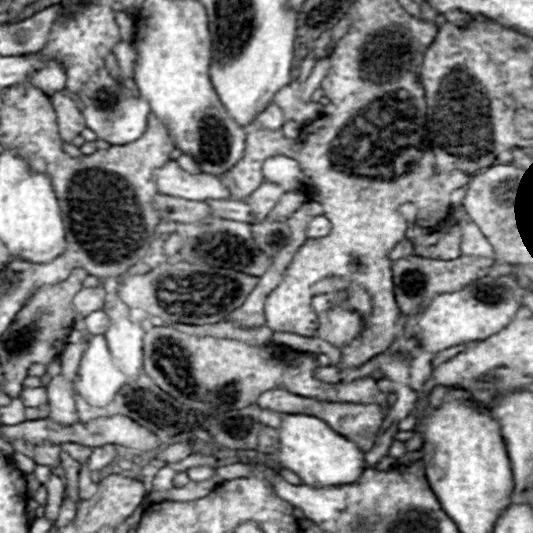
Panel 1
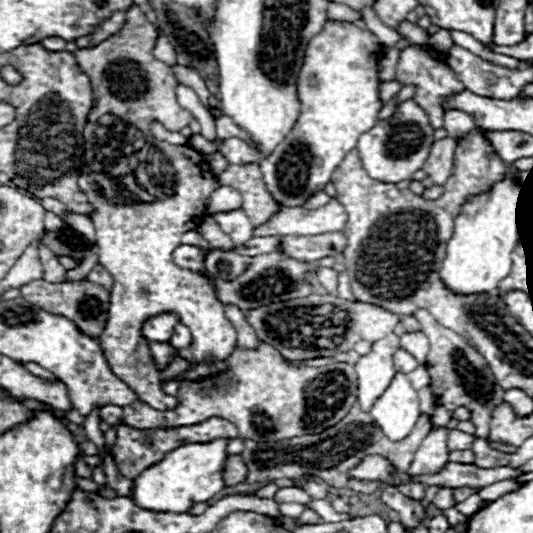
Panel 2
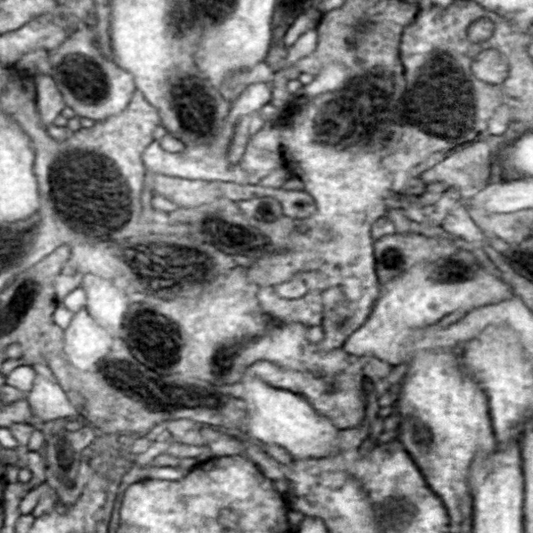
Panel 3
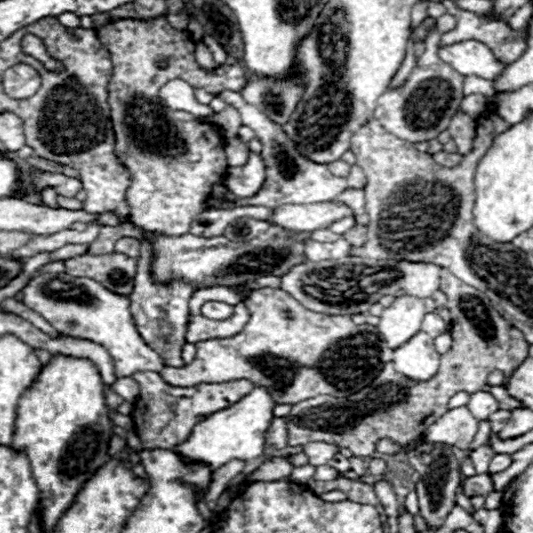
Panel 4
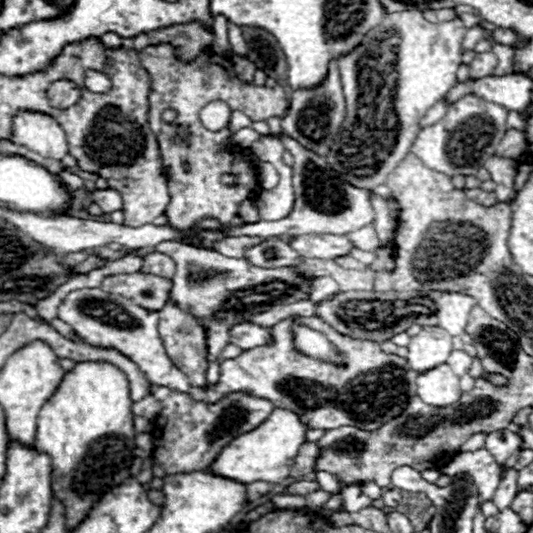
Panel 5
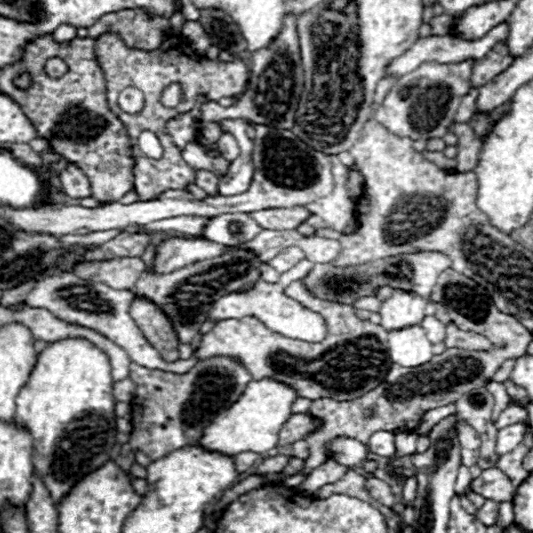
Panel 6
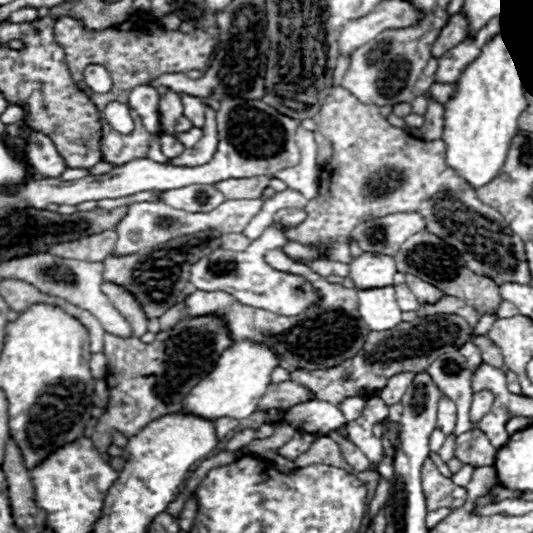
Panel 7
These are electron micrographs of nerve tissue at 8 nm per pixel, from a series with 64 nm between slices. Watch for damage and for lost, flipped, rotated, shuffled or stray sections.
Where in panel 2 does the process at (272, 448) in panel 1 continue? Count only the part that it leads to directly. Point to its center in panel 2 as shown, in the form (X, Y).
(234, 473)

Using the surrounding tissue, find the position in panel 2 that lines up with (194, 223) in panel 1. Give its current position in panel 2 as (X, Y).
(309, 258)

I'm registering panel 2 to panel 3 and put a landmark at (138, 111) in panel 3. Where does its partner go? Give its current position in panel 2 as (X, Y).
(351, 170)

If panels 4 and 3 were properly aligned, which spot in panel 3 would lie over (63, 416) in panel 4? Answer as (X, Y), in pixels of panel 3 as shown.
(441, 399)

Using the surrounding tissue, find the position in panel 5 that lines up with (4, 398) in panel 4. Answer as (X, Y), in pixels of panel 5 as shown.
(27, 410)

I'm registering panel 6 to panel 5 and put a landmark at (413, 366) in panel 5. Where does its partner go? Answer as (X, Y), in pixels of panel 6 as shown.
(387, 333)

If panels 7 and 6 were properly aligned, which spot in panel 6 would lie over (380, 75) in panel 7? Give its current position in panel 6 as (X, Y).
(414, 109)

